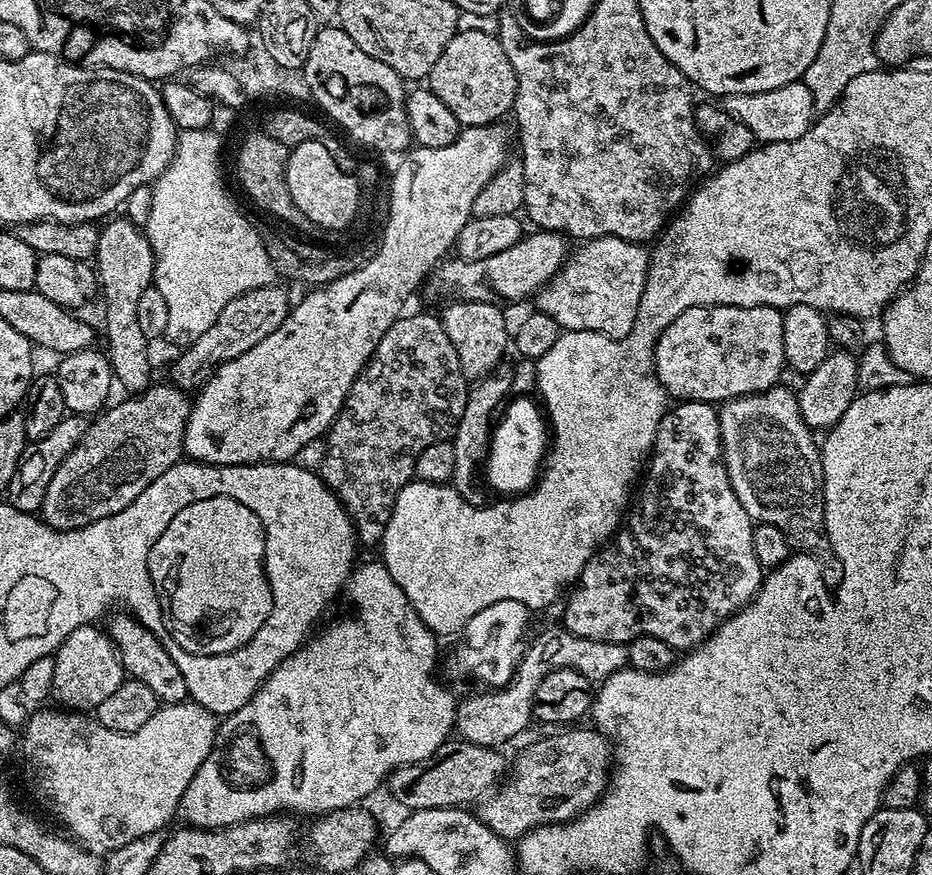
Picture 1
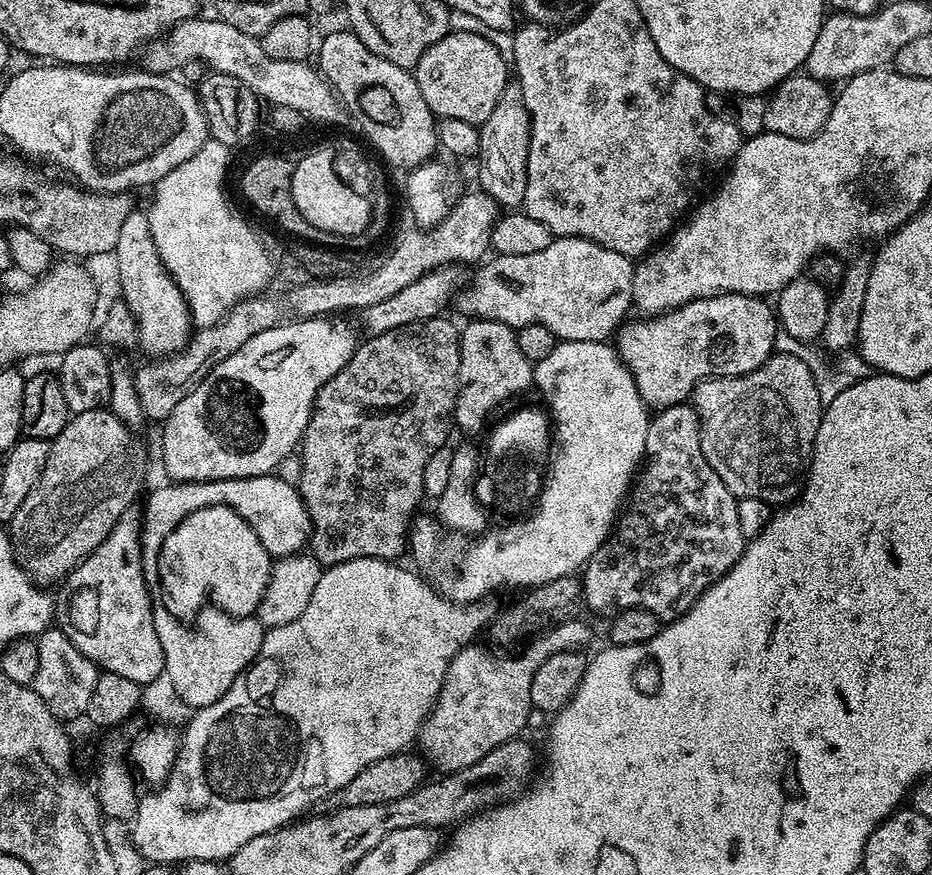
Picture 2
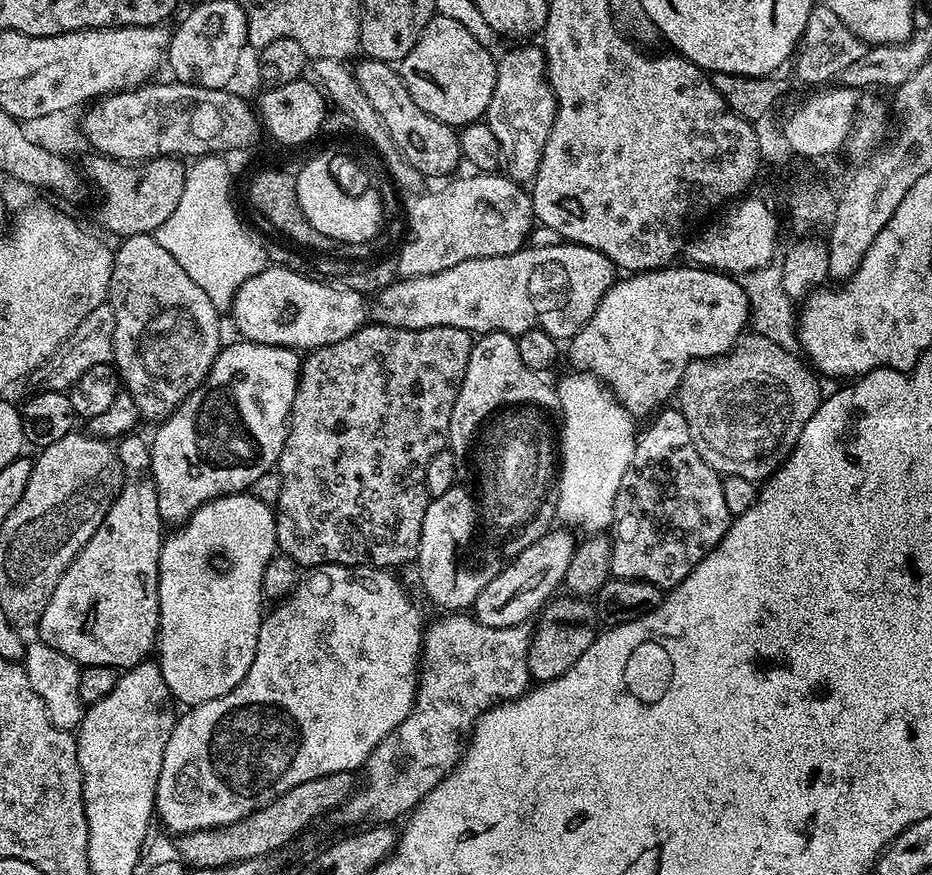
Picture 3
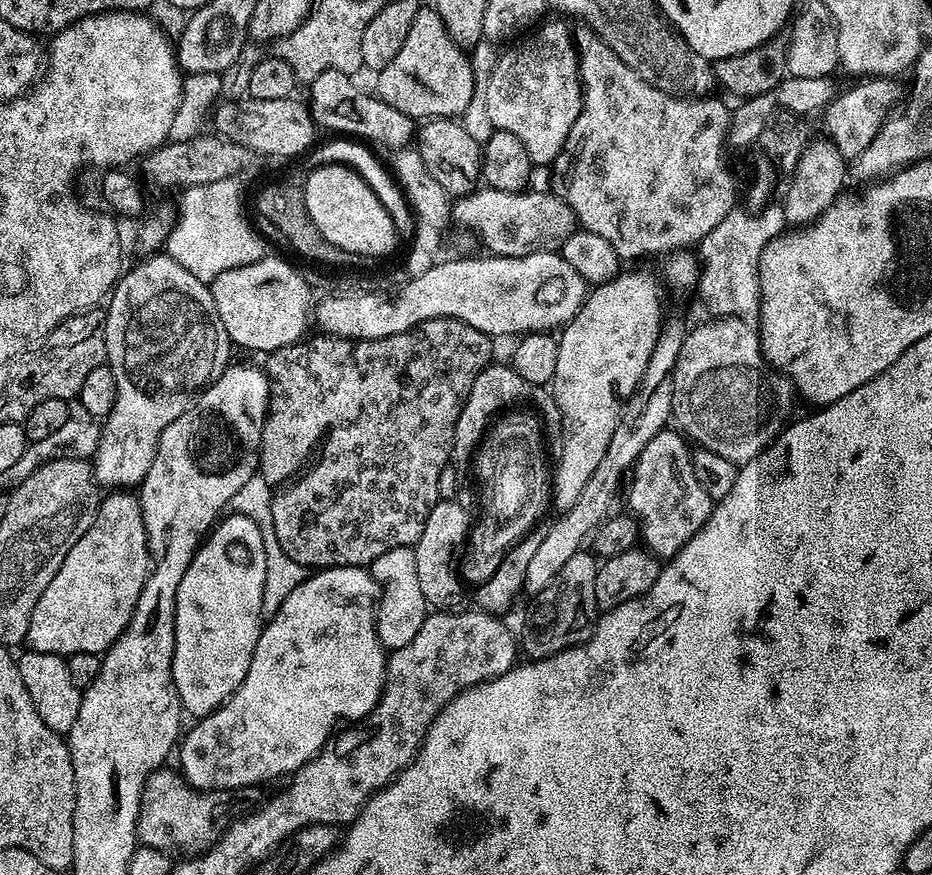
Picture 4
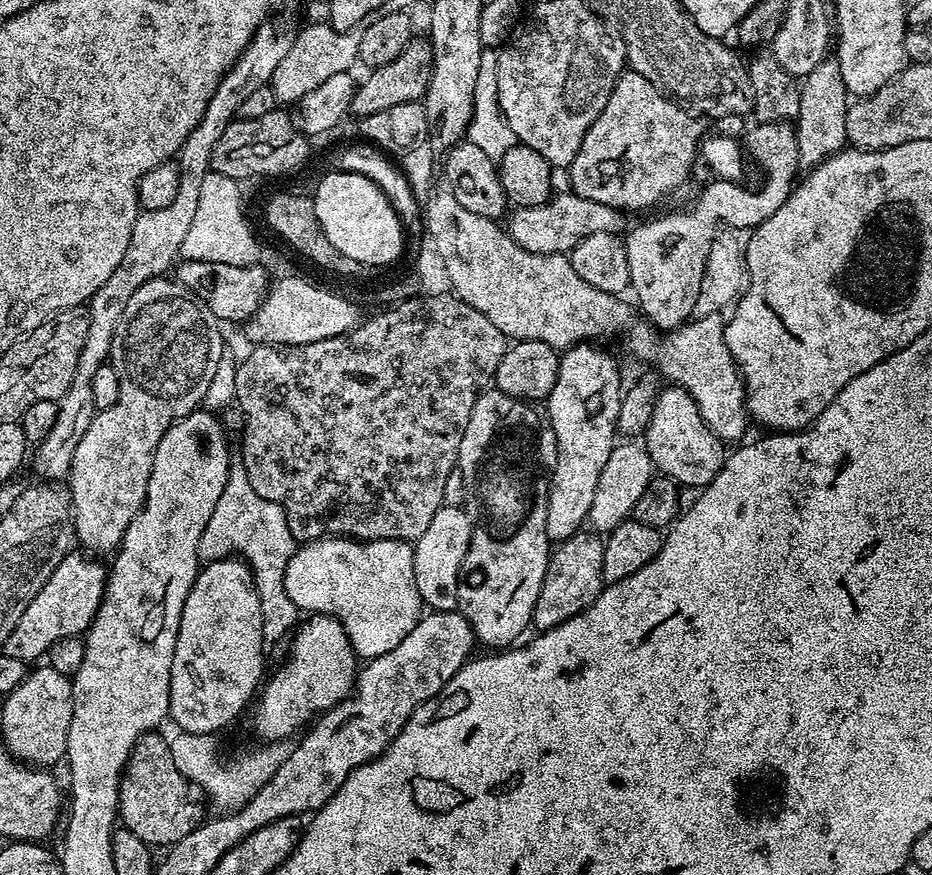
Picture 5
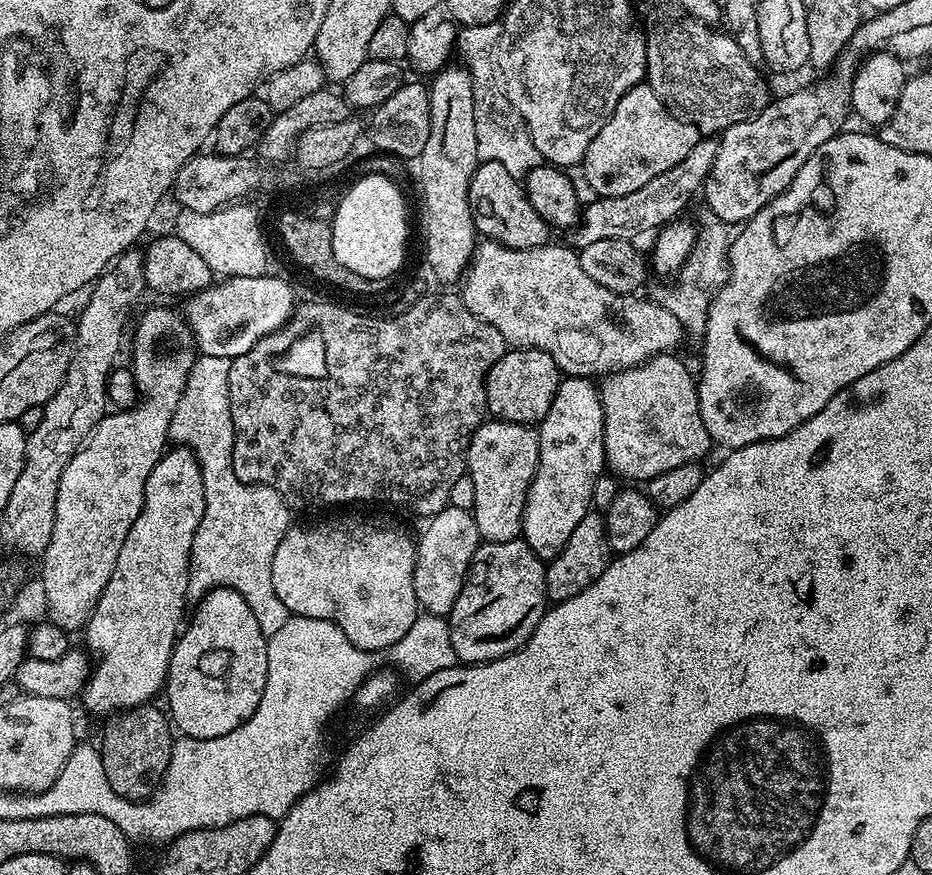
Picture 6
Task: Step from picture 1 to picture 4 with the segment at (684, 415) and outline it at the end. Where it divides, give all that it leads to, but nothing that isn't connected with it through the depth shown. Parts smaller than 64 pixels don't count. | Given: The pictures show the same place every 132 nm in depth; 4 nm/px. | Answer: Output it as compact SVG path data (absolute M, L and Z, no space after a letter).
M679 431L659 432L650 438L642 454L638 454L627 477L627 511L638 525L638 536L643 547L657 558L678 555L686 542L690 542L690 538L694 538L694 534L698 534L698 530L702 530L704 523L712 517L714 501L706 490L702 490L698 474L694 474L692 454L689 441Z

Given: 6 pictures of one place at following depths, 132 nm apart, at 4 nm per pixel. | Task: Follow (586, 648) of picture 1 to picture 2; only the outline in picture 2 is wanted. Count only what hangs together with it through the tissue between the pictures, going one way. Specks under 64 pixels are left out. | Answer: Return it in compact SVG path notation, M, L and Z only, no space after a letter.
M580 618L563 620L529 639L523 645L517 656L499 656L491 647L483 648L480 642L473 642L467 648L461 648L460 653L450 662L446 670L446 678L442 690L438 694L432 713L424 719L424 724L418 733L418 744L424 747L422 756L429 765L437 768L437 773L447 774L457 772L466 766L474 766L490 750L502 746L508 740L515 740L528 724L528 715L533 715L534 709L530 702L530 682L534 682L534 673L556 652L571 652L583 649L583 644L592 640L592 632L580 621Z

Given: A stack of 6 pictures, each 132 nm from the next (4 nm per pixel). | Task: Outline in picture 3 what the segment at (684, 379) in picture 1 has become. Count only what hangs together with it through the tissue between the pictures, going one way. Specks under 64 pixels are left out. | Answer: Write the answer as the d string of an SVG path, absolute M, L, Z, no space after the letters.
M669 266L666 268L655 268L653 272L638 272L635 274L625 275L623 278L617 279L612 287L606 290L606 294L602 298L602 302L598 302L598 310L594 310L594 314L580 327L580 331L571 337L572 344L572 365L573 369L589 372L592 376L597 376L604 384L608 385L612 390L613 396L617 402L633 414L639 412L648 412L652 414L661 406L667 405L668 400L677 395L680 383L684 377L686 366L694 360L713 360L715 356L724 356L730 349L740 341L741 336L745 335L746 329L750 324L750 313L748 310L748 299L742 290L739 279L735 275L727 272L718 272L711 268L701 268L699 266L687 266L688 268L676 268L677 266Z

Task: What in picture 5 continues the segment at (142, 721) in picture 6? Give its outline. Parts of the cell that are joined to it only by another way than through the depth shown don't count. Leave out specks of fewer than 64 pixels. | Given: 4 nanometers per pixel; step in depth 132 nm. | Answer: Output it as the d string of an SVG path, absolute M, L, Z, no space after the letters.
M153 730L138 738L120 779L119 823L149 846L174 845L206 819L204 791L185 778L173 745L171 748L160 734Z

